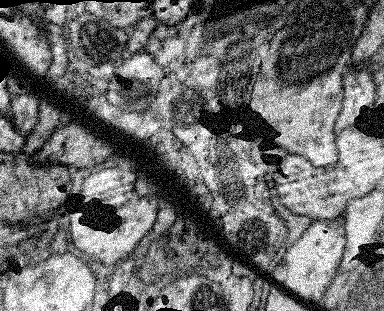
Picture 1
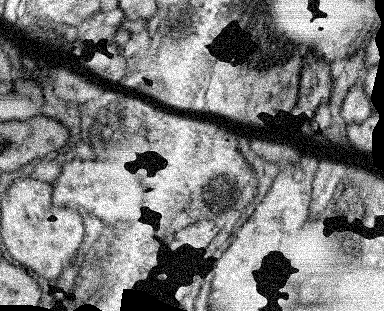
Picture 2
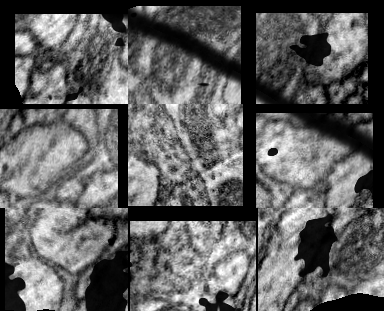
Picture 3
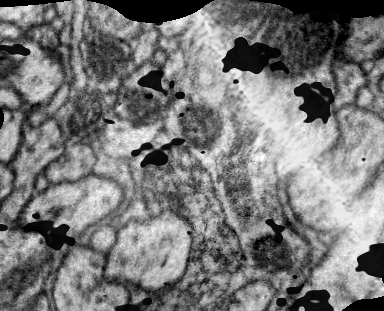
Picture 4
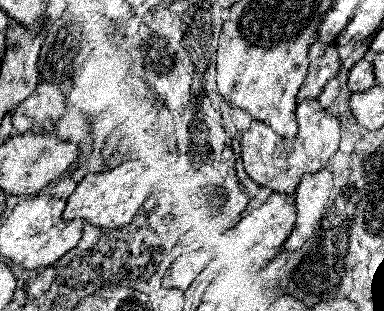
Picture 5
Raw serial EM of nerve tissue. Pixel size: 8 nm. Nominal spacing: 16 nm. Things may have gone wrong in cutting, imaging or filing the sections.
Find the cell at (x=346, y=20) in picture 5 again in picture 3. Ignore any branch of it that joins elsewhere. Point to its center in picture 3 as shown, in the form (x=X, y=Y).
(x=343, y=46)

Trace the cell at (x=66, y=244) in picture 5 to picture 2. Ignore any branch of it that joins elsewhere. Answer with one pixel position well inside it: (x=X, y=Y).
(x=36, y=231)

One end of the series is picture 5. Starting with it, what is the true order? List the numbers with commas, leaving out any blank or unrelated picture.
5, 1, 3, 4, 2

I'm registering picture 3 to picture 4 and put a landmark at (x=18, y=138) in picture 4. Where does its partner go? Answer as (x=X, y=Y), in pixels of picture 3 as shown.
(x=25, y=85)

